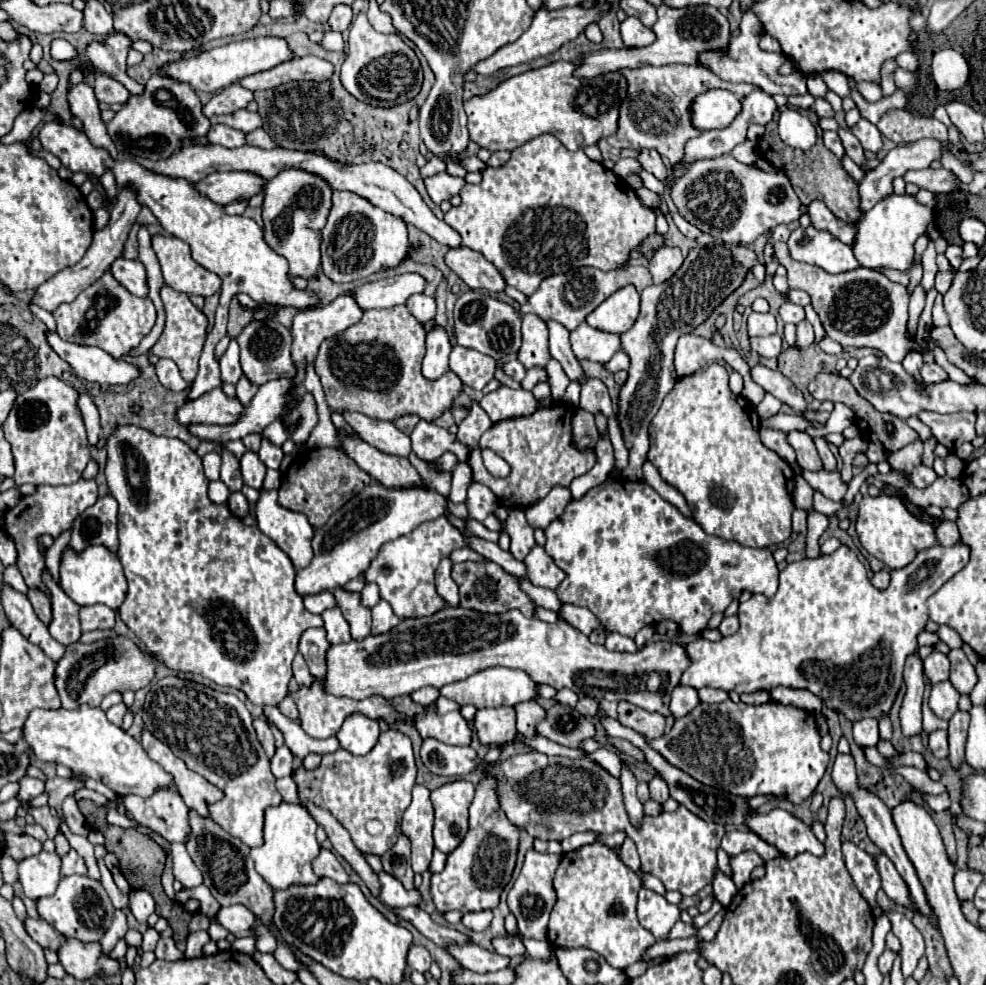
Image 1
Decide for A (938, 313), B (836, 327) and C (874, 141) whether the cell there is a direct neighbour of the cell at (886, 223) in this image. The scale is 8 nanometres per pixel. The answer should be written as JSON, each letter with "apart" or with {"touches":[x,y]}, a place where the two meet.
{"A":"apart","B":{"touches":[867,266]},"C":"apart"}

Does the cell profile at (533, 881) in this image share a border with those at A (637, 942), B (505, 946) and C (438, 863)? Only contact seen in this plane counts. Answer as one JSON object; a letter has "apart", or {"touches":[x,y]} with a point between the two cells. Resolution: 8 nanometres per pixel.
{"A":{"touches":[556,897]},"B":{"touches":[515,937]},"C":"apart"}

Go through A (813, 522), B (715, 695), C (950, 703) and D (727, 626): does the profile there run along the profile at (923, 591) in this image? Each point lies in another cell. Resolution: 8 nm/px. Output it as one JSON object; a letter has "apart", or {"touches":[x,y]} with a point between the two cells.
{"A":{"touches":[812,558]},"B":{"touches":[713,687]},"C":"apart","D":{"touches":[737,629]}}

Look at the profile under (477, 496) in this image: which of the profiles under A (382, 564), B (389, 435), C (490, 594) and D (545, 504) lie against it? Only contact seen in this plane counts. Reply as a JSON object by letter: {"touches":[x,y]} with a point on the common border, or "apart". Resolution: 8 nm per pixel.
{"A":{"touches":[475,519]},"B":"apart","C":"apart","D":"apart"}

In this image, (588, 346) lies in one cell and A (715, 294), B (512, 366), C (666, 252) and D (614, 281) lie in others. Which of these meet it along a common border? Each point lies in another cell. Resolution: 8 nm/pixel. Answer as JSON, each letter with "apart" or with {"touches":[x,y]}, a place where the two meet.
{"A":{"touches":[620,341]},"B":"apart","C":"apart","D":{"touches":[576,326]}}

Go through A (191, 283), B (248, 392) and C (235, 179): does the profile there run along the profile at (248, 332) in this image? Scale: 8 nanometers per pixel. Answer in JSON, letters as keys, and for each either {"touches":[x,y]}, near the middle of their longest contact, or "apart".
{"A":"apart","B":{"touches":[250,382]},"C":"apart"}

